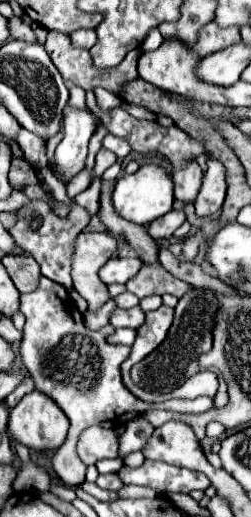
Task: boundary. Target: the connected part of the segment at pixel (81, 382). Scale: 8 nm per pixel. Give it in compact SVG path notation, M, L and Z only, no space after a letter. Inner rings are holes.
M41 279L39 287L33 293L21 295L21 313L25 315L23 341L19 347L21 361L27 367L29 375L35 381L35 389L51 397L59 409L71 421L67 441L53 455L53 471L67 487L77 487L85 481L87 465L77 457L77 441L83 429L95 423L109 423L109 427L125 425L127 421L143 415L149 409L167 409L179 413L203 413L213 407L213 399L171 399L163 403L145 403L137 399L121 381L119 365L129 357L131 347L121 343L109 343L107 337L115 333L113 325L107 325L99 331L89 331L83 323L83 317L77 313L75 305L69 299L69 293L49 281ZM73 335L73 341L63 341L63 337Z

